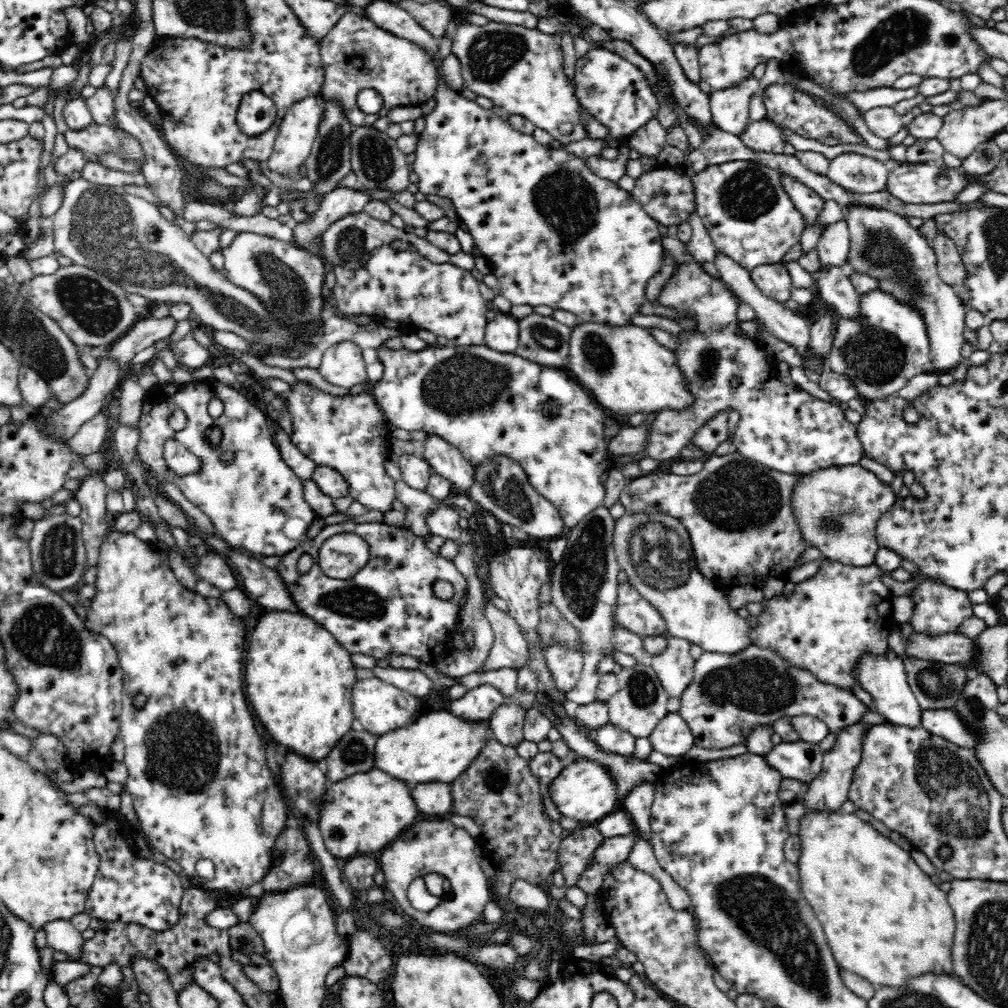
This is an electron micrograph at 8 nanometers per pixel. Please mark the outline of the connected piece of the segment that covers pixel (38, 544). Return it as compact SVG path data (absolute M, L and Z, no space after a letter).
M67 513L50 515L34 522L30 539L32 566L35 577L44 586L62 593L82 580L88 567L82 525L80 517Z

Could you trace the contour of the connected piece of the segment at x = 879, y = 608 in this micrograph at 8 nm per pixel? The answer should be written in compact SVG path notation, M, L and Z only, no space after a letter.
M826 559L813 577L795 584L795 591L790 597L781 594L765 602L758 625L750 631L750 640L762 648L777 650L785 660L811 670L822 682L850 691L852 686L857 685L854 664L860 654L880 654L889 646L888 636L896 620L891 608L894 595L882 581L887 574L890 572L882 570L877 564L855 567Z

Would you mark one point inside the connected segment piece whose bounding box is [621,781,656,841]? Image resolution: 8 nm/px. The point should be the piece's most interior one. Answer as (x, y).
(638, 802)

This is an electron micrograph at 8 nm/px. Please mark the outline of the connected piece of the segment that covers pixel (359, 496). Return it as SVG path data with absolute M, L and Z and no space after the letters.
M307 381L290 384L284 398L290 421L291 441L316 466L336 469L348 483L348 494L368 509L391 509L395 500L395 481L386 473L384 462L390 453L390 434L384 429L386 418L370 394L335 396Z

